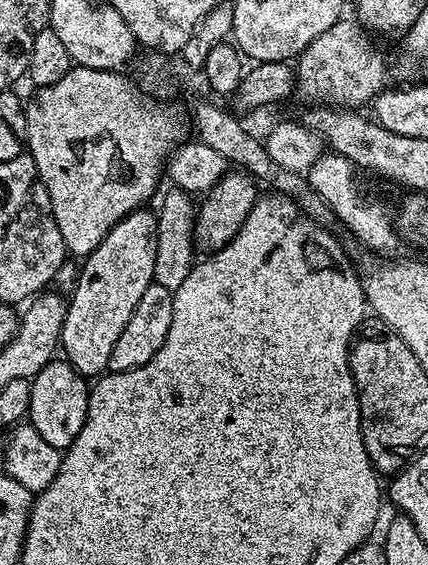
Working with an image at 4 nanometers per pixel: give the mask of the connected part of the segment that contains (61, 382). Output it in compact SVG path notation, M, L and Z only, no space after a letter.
M64 359L48 361L33 376L29 382L31 387L31 403L29 404L28 424L35 427L51 447L62 451L69 449L71 443L75 443L75 435L83 431L83 423L87 419L87 407L89 406L90 382L82 377L75 367Z

